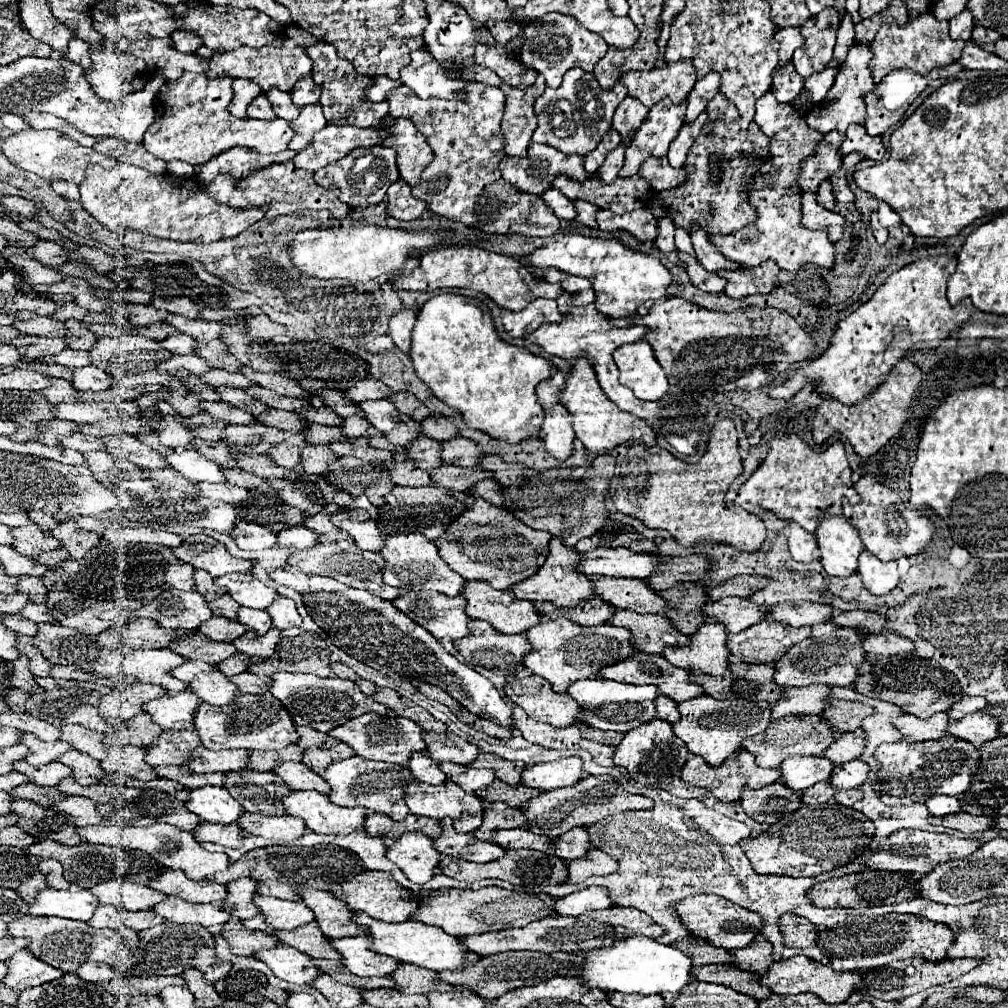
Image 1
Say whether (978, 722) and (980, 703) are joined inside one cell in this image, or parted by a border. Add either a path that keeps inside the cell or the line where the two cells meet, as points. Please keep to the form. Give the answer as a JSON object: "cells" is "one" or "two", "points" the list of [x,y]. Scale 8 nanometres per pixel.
{"cells":"two","points":[[950,720],[959,720],[963,717],[968,716],[968,714],[984,712]]}

